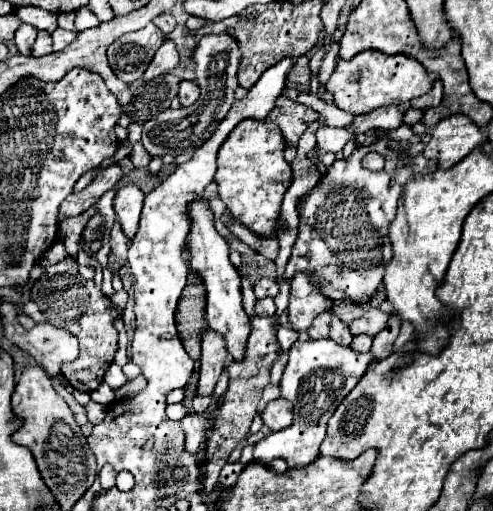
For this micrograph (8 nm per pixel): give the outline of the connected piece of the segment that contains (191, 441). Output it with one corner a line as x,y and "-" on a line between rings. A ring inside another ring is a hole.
186,414
180,420
180,426
184,430
184,448
186,452
196,452
200,444
206,440
206,430
212,426
212,418
202,418
200,414

